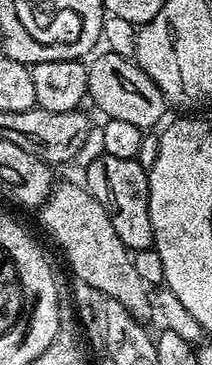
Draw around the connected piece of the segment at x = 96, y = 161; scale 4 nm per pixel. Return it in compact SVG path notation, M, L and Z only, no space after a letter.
M101 152L88 165L82 178L88 193L106 207L106 215L110 215L110 223L114 223L114 231L118 239L130 251L151 249L154 245L154 231L150 223L150 187L148 186L148 170L142 168L136 159L118 159L115 155Z

